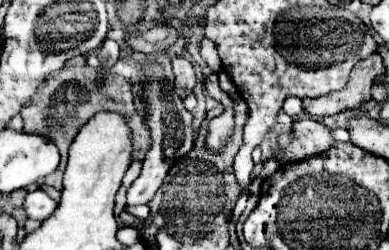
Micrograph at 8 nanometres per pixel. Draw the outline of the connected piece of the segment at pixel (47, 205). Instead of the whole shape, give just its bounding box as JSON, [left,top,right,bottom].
[24,190,56,220]

